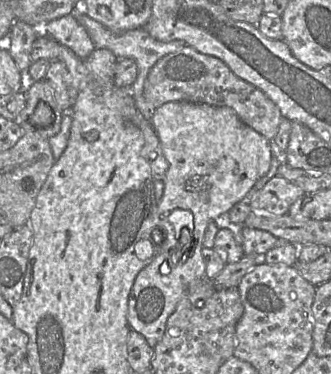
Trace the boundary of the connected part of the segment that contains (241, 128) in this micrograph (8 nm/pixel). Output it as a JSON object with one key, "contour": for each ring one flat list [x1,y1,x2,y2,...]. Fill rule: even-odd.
{"contour":[[170,101,166,102,163,105,159,106,154,110,150,121,152,127,154,128,156,135,161,143,161,148,163,154,168,162,168,170,166,171,165,177,163,179,164,183,164,192,163,196,158,203,157,210,154,214,154,228,158,229,163,234,163,240,160,246,156,249,156,252,153,258,149,261,149,263,138,273,130,296,129,296,129,303,128,303,128,323,132,330,140,333,143,335,148,342,148,344,154,348,163,338,165,331,166,331,166,324,169,316,175,311,178,303,181,299,186,296,190,283,195,279,201,279,205,275,205,262,202,256,202,249,203,249,203,240,206,232,206,228,211,221,221,221,222,223,225,222,225,217,230,209,237,203,242,200,247,199,248,195,253,192,253,188,255,183,266,175,268,170,271,166,272,161,272,152,271,152,271,144,268,139,264,136,256,132,253,128,249,127,245,123,243,123,240,118,237,116,235,111,226,106,213,106,206,103,195,103,191,101],[202,221,202,241,200,249,197,250,197,244,190,244,190,248,188,249,187,246,184,246,183,243,189,241,189,226,192,229,193,224,200,224]]}

